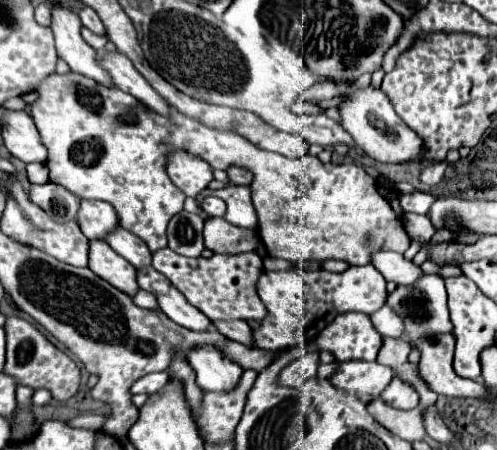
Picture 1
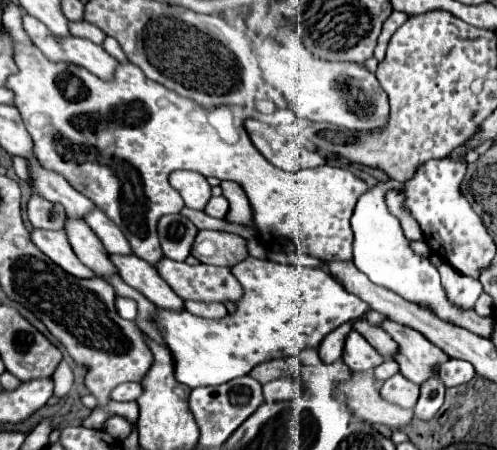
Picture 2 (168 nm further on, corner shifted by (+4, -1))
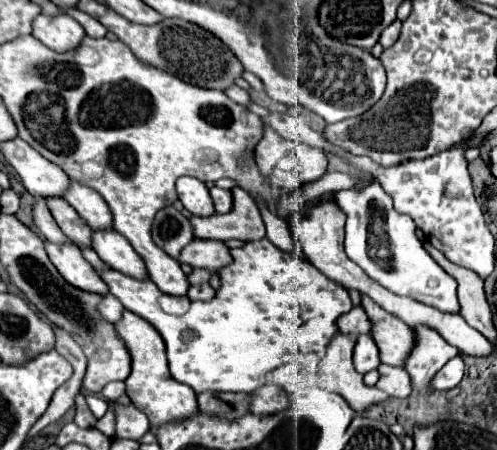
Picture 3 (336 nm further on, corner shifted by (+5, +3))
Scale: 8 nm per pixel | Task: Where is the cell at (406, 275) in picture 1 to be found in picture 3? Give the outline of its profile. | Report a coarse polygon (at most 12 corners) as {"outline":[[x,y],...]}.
{"outline":[[377,181],[335,193],[345,253],[385,289],[459,313],[457,283]]}

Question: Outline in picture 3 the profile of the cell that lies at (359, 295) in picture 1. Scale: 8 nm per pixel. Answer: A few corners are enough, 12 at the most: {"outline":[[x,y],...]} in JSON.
{"outline":[[269,239],[231,249],[211,301],[165,313],[99,271],[167,345],[173,379],[253,391],[253,365],[323,351],[349,291]]}

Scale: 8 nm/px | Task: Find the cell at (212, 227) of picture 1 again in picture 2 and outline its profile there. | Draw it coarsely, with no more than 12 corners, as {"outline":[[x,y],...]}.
{"outline":[[198,231],[192,255],[232,267],[248,257],[246,239],[226,231]]}

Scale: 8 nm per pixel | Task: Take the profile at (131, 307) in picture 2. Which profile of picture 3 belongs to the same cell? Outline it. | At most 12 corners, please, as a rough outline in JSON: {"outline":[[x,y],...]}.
{"outline":[[111,293],[99,303],[103,319],[121,321],[125,307]]}

